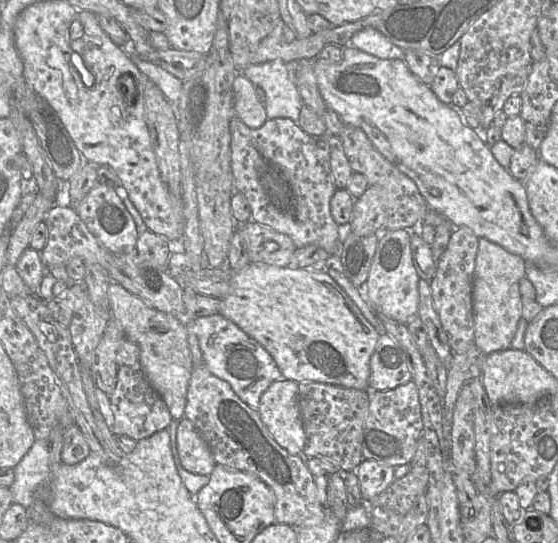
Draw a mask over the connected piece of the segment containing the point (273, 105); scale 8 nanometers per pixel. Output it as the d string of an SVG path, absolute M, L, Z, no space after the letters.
M282 60L250 65L243 70L243 75L264 90L269 120L289 118L299 125L303 100L291 79L291 71Z

